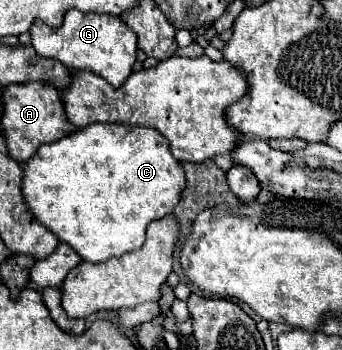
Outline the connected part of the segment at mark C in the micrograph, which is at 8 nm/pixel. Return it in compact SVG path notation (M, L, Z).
M91 124L57 142L43 144L23 164L23 196L35 218L61 242L73 246L83 260L105 262L143 246L147 224L173 212L185 188L185 172L169 150L169 140L147 126Z

